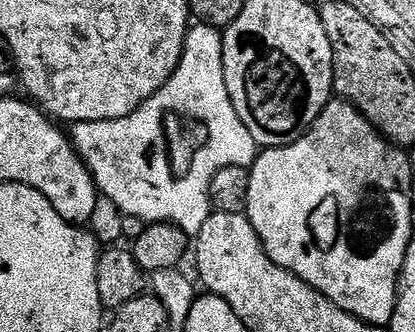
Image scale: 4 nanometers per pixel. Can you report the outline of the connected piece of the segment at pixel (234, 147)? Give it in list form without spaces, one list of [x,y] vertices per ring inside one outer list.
[[[202,23],[192,24],[188,28],[181,63],[157,95],[125,119],[72,124],[69,136],[71,144],[79,152],[79,158],[93,175],[96,189],[102,196],[113,199],[124,216],[137,216],[146,223],[175,225],[188,235],[199,233],[201,227],[205,227],[205,219],[212,215],[213,175],[225,167],[250,169],[261,152],[260,145],[253,135],[249,135],[249,127],[241,123],[229,99],[229,87],[225,87],[223,33],[213,25]]]

